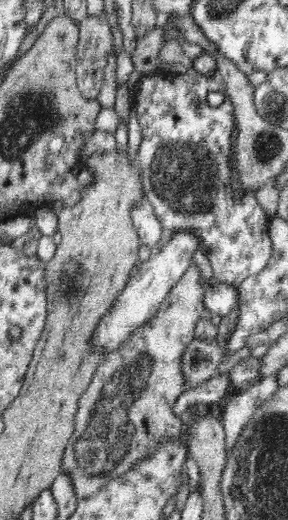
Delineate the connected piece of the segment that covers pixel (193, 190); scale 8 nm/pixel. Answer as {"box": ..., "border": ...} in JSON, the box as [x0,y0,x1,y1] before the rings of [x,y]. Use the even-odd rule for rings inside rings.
{"box":[134,67,271,288],"border":[[[193,67],[181,74],[175,74],[171,70],[155,70],[138,76],[141,79],[134,93],[134,109],[141,126],[142,139],[136,161],[140,166],[144,195],[154,207],[154,212],[165,229],[172,229],[174,232],[187,230],[199,238],[201,249],[211,262],[212,277],[237,288],[246,277],[259,273],[271,257],[271,238],[268,234],[271,219],[255,199],[255,189],[242,189],[244,194],[240,200],[233,197],[228,158],[235,117],[225,84],[221,77],[204,77],[204,74]],[[211,91],[224,94],[223,103],[218,107],[212,107],[207,102],[207,95]]]}

